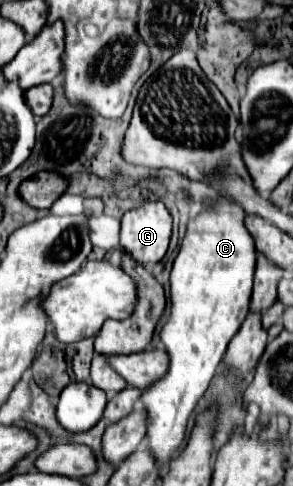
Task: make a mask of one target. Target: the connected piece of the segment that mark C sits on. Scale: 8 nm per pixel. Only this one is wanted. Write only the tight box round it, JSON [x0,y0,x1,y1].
[138,201,256,465]

